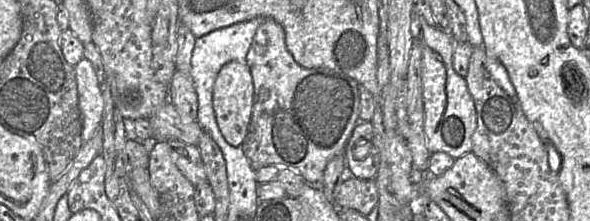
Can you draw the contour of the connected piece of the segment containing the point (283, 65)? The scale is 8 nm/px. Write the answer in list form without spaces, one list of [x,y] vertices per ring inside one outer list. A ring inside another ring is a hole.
[[[266,18],[261,21],[254,38],[252,40],[251,46],[246,56],[246,63],[251,71],[253,85],[254,85],[254,104],[252,117],[248,127],[248,132],[241,145],[241,148],[252,163],[254,167],[274,165],[274,166],[284,166],[290,168],[299,174],[301,174],[305,181],[311,185],[320,185],[325,168],[330,160],[335,156],[344,154],[345,145],[351,136],[351,133],[359,120],[359,108],[360,108],[360,92],[359,84],[352,78],[346,76],[343,73],[330,70],[328,68],[304,68],[299,65],[288,51],[285,42],[285,31],[283,27],[273,20],[272,18]]]

